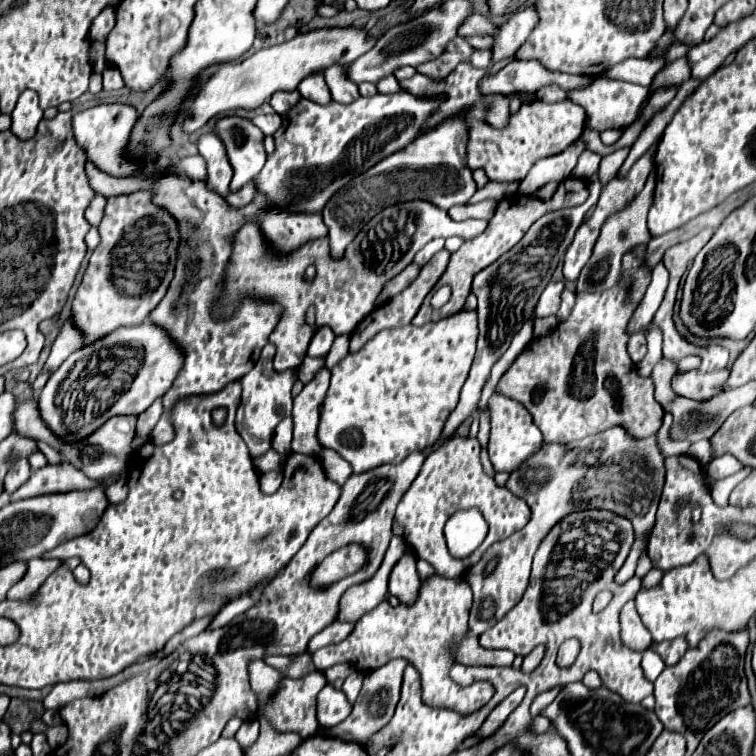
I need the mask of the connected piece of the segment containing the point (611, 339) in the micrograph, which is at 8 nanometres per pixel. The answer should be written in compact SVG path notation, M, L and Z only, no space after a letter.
M638 247L634 249L634 253L626 255L624 287L604 291L604 293L578 293L576 307L570 319L560 323L550 335L530 341L526 349L510 365L510 369L502 375L500 383L496 385L496 391L494 391L496 395L510 397L522 403L532 413L534 423L542 429L546 443L572 443L616 425L624 427L626 433L634 439L646 439L654 435L662 425L664 411L654 401L652 379L638 375L636 365L632 363L626 351L628 319L632 311L638 307L650 283L650 273L642 269L642 249L644 247Z

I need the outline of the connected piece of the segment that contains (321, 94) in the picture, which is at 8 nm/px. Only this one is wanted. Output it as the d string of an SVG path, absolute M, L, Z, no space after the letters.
M312 73L310 77L306 77L306 81L302 81L302 85L298 85L298 91L304 99L310 99L318 105L330 103L330 91L324 81L324 73Z

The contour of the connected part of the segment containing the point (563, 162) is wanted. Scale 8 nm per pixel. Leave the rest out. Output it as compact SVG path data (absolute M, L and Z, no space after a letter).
M578 139L574 145L570 145L566 151L562 151L560 155L550 155L546 159L540 159L530 173L522 179L518 193L520 195L534 195L540 187L544 187L546 183L560 183L564 179L570 177L578 155L584 151L584 143Z

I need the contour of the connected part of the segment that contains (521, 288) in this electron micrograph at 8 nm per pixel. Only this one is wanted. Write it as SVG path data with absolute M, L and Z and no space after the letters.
M592 175L590 181L590 197L584 205L578 205L574 209L558 209L558 211L550 211L544 217L540 217L530 231L508 251L504 253L496 263L492 263L490 267L482 269L472 283L472 293L478 297L478 347L476 347L476 357L470 369L470 375L462 387L460 393L460 401L454 409L454 413L450 413L450 417L446 419L446 425L442 429L440 441L450 439L456 429L478 411L478 403L480 403L480 395L482 395L482 387L486 385L488 377L490 377L490 369L492 365L504 355L504 351L508 349L512 337L520 331L520 327L532 319L534 315L534 307L538 303L538 297L542 295L542 291L546 289L546 285L552 279L552 273L558 265L560 255L564 253L564 249L570 245L570 241L574 239L576 229L580 227L584 215L588 213L590 207L596 205L598 197L600 197L600 181L598 175Z

